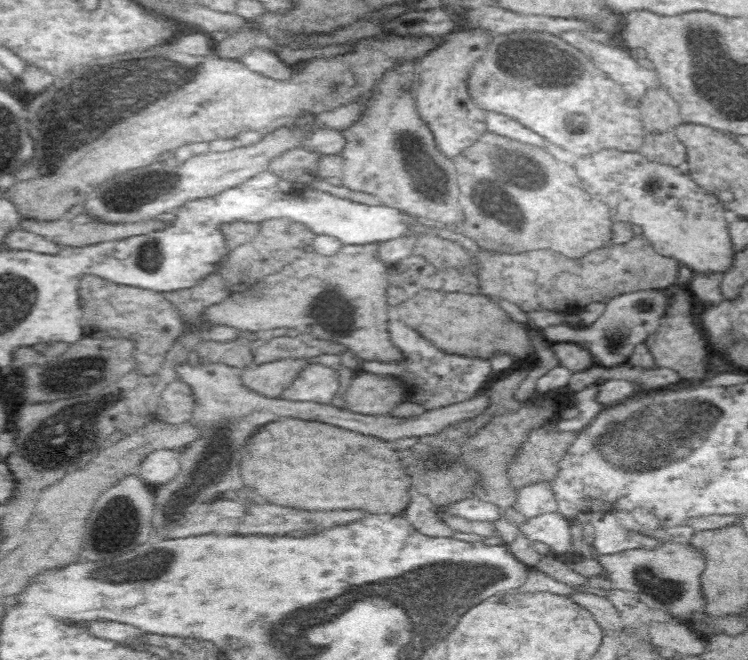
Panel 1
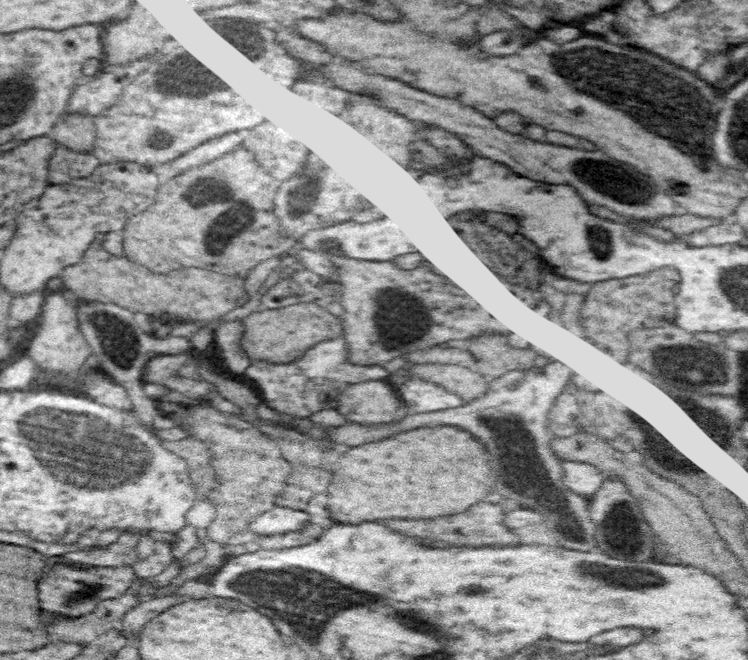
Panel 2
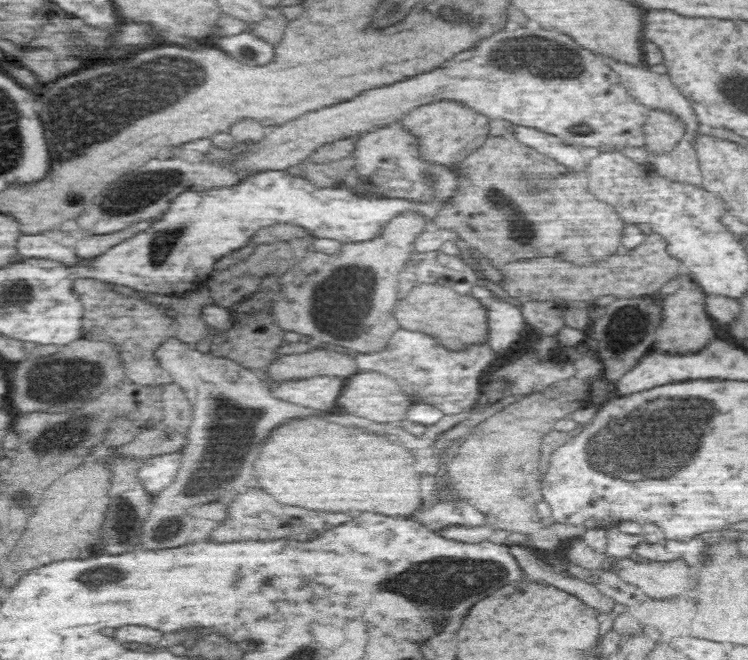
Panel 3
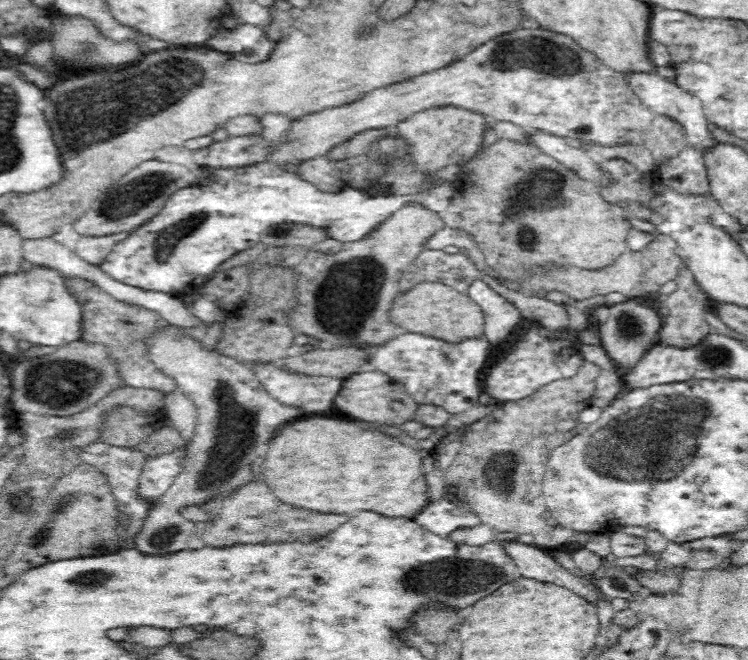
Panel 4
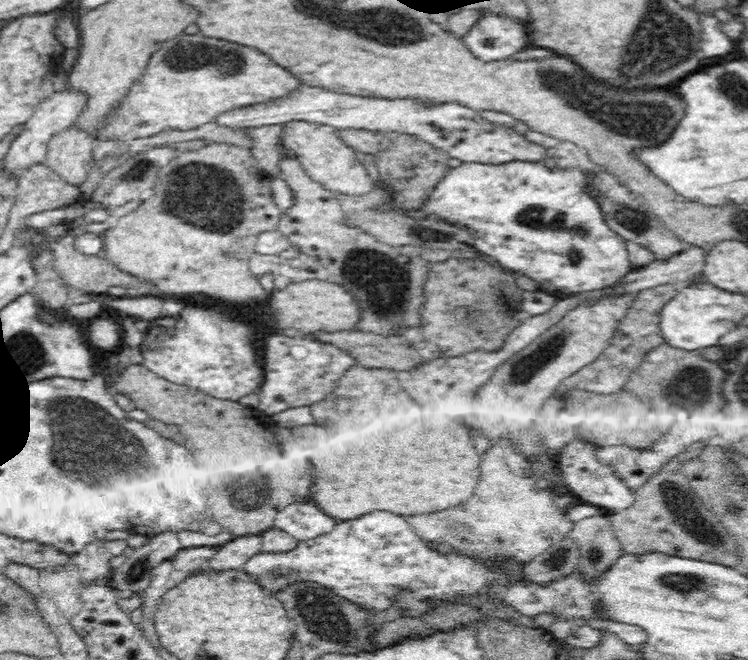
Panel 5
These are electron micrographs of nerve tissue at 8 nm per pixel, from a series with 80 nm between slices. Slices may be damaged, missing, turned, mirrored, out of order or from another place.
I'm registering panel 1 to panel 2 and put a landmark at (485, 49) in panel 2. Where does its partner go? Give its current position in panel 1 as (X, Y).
(273, 62)

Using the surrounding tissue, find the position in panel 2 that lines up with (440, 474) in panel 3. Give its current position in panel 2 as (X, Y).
(302, 480)

